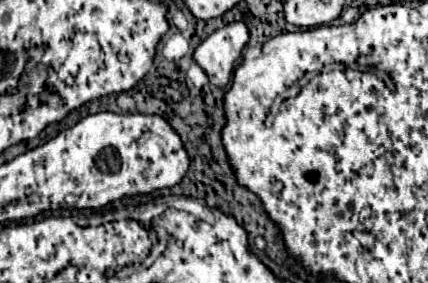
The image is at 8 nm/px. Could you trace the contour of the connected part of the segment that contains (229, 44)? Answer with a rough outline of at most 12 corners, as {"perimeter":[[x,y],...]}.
{"perimeter":[[230,22],[212,32],[194,60],[224,88],[248,28]]}

